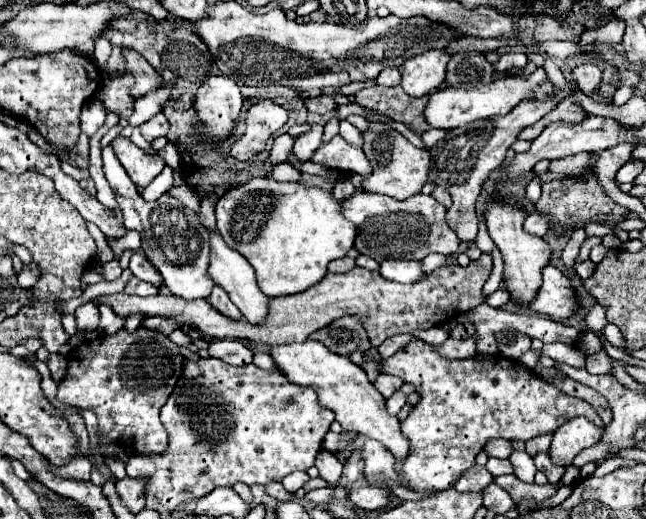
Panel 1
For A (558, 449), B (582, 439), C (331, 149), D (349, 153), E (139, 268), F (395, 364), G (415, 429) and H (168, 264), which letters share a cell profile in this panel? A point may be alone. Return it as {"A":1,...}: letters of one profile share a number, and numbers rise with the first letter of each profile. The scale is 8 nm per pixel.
{"A":1,"B":1,"C":2,"D":2,"E":3,"F":4,"G":4,"H":5}

